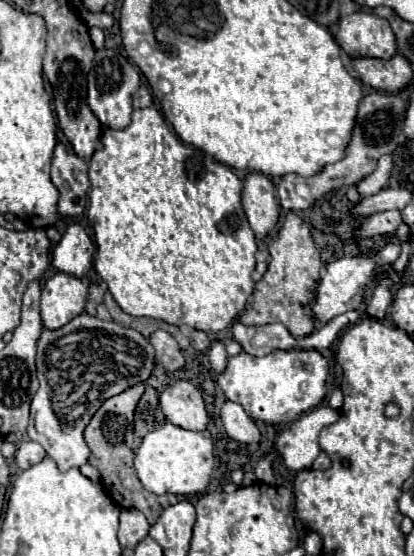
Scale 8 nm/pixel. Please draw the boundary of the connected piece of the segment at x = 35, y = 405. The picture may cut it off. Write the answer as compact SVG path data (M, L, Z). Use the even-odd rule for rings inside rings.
M81 313L61 329L43 329L37 341L37 379L39 391L31 401L31 423L27 435L31 441L43 445L47 455L57 463L61 471L81 467L89 459L89 447L85 445L83 431L91 421L93 413L103 405L105 399L123 393L125 389L145 383L155 365L155 349L139 331L123 327L115 321L101 321L87 313Z

